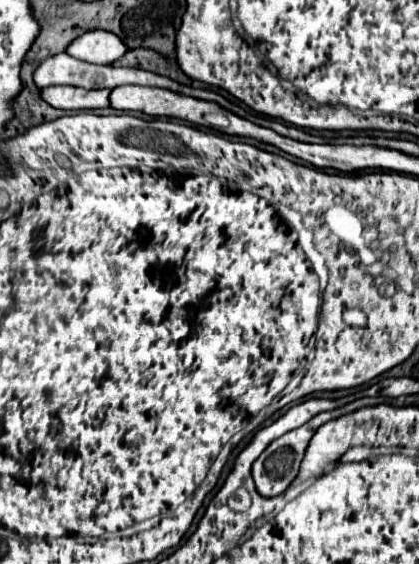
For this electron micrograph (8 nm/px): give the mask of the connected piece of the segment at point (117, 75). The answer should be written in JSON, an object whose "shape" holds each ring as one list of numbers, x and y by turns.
{"shape":[[66,52,62,54,56,54,56,56,50,56,48,60,44,60,36,72,34,72,34,84,38,88,46,88,46,86,58,86,58,84,66,84,66,86,82,86,82,88,88,88,88,90,100,90,100,88,116,88,120,86,120,82,134,82,138,86,156,86,156,88,166,88,166,90,172,90,172,92,178,92,178,94,186,94,186,96,194,96,194,98,200,98,200,100,212,100,212,102,218,102,220,106,226,108,228,100,222,98,220,94,212,92,212,90,202,90,202,88,186,88,184,84,178,84,166,76,160,76,160,74,152,74,152,72,146,72,146,70,140,70,140,68,116,68,116,66,96,66,96,64,88,64,88,62,82,62,82,60,72,60,72,56,68,56]]}

